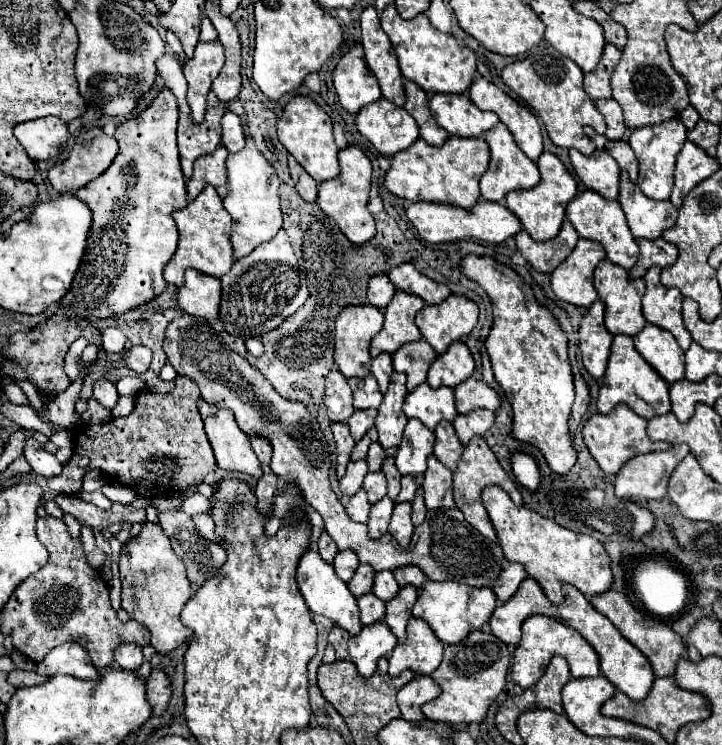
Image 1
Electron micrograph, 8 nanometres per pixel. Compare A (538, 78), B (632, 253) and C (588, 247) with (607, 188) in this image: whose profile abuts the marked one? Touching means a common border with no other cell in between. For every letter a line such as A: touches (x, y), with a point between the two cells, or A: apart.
A: touches (582, 153)
B: touches (601, 195)
C: apart

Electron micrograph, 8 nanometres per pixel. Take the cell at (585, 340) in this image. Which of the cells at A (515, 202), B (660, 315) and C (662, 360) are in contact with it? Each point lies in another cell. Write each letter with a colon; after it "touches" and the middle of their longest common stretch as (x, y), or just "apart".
A: apart
B: apart
C: apart

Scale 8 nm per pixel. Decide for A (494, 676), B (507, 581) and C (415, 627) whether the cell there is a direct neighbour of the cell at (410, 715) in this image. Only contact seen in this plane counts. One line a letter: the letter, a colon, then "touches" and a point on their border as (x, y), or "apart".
A: touches (431, 699)
B: apart
C: touches (423, 674)

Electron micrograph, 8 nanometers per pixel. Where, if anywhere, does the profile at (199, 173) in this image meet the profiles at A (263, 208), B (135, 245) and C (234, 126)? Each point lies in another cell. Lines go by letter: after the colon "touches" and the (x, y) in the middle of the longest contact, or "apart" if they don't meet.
A: touches (225, 176)
B: touches (186, 189)
C: touches (224, 147)

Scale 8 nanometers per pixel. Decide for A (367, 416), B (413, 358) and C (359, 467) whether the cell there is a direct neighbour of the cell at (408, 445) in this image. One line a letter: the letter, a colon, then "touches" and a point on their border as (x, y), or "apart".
A: apart
B: apart
C: apart

